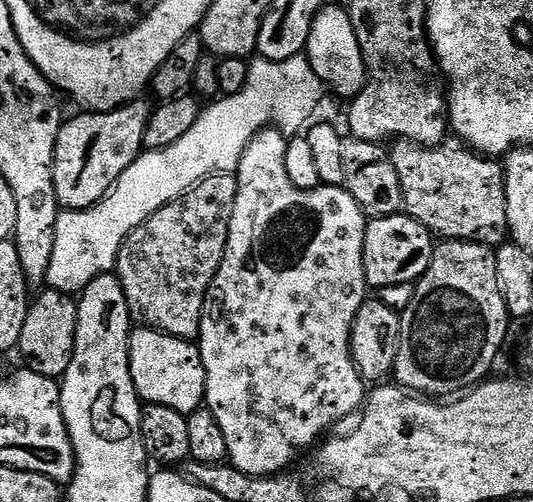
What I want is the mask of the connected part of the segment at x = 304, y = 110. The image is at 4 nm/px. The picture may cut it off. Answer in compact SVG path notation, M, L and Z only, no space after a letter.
M299 53L284 63L273 63L271 60L257 58L250 63L249 67L251 69L249 78L245 86L237 90L237 94L216 99L211 102L216 102L216 104L211 104L208 108L206 105L200 111L197 122L193 122L193 127L179 141L173 142L173 146L165 146L165 150L140 152L138 158L129 166L129 170L125 170L125 174L117 178L117 182L109 189L104 200L94 204L91 208L82 208L76 212L60 211L55 223L53 256L49 258L45 281L50 291L79 294L89 282L93 282L93 278L114 273L115 263L119 257L119 247L123 245L129 233L137 230L137 226L141 226L169 202L186 196L196 184L205 178L238 173L239 163L249 142L263 128L271 125L278 128L284 137L293 138L308 127L309 116L324 97L325 90L306 55Z

